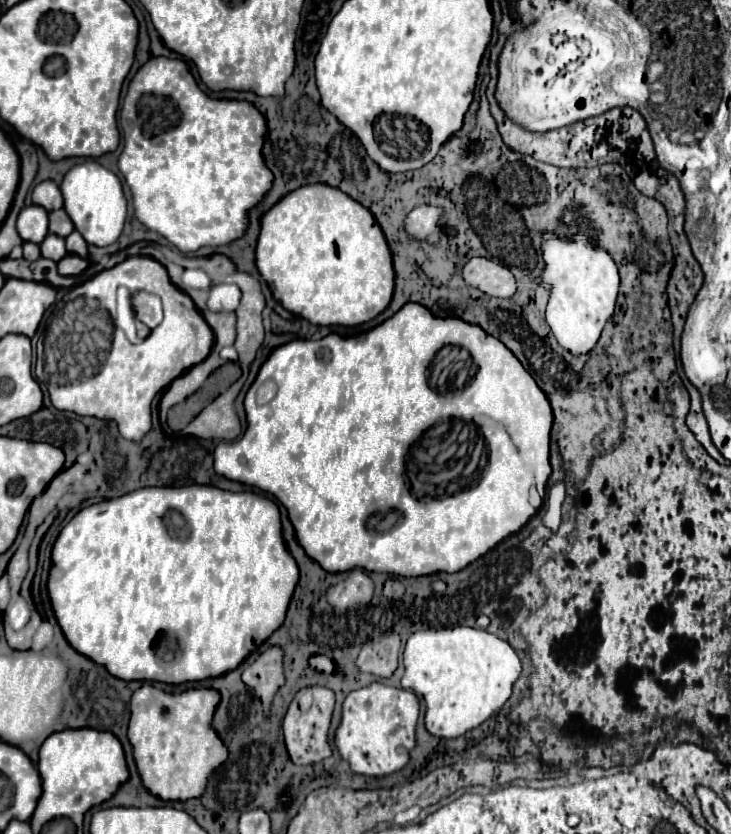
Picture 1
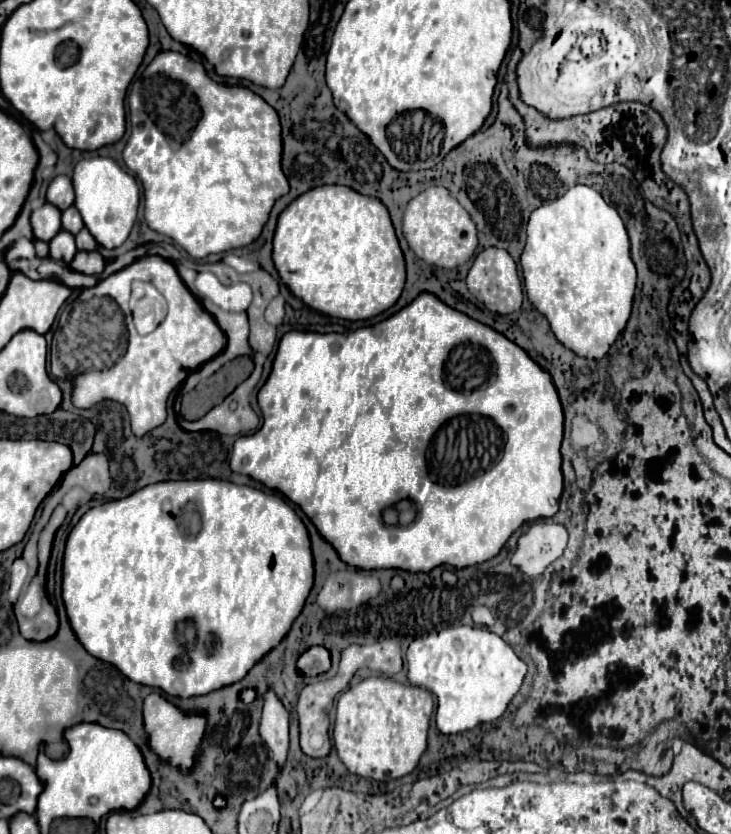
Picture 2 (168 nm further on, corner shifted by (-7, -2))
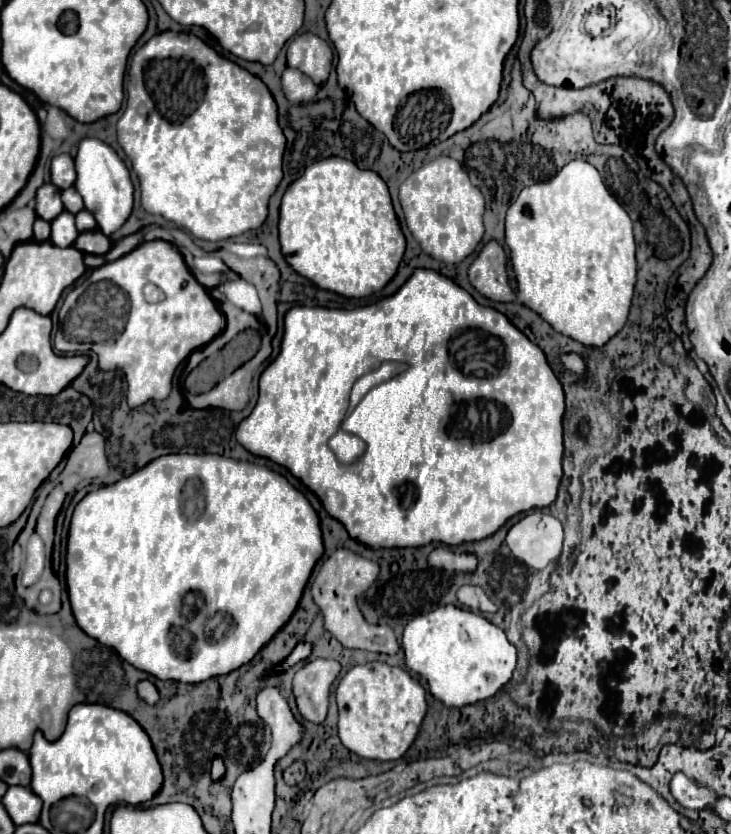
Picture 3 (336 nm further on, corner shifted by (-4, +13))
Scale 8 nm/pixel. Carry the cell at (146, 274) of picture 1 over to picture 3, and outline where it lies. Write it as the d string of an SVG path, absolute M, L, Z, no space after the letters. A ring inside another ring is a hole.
M152 240L92 270L80 286L70 290L60 308L60 324L62 330L54 338L54 348L60 354L74 354L86 348L98 354L100 370L122 370L128 380L128 406L138 408L148 400L168 398L178 364L190 352L214 340L226 326L226 318L190 274L176 246ZM146 282L162 288L164 302L140 302L140 288Z

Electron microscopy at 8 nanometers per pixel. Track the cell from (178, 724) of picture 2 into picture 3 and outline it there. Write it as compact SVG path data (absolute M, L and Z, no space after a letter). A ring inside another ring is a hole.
M142 680L142 682L138 684L138 696L140 696L144 702L148 702L148 704L156 704L158 698L160 698L156 686L154 686L150 680Z

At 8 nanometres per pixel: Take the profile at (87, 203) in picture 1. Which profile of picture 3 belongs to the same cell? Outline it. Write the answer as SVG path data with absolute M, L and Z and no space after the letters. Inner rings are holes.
M84 138L78 146L78 154L74 158L76 164L76 182L74 188L84 200L84 208L96 218L102 234L110 236L116 232L132 212L132 194L134 186L130 180L130 170L122 162L122 158L102 140Z

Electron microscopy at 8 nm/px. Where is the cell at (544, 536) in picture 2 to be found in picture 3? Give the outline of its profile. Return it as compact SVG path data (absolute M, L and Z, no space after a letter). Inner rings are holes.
M530 512L516 522L506 536L510 552L534 570L542 570L562 552L564 528L558 518L544 512Z

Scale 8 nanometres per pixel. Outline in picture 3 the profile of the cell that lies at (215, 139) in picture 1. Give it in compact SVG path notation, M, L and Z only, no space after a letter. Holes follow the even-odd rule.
M158 32L132 56L128 70L128 102L122 118L118 120L116 130L118 130L118 144L130 158L132 170L138 174L142 206L148 214L164 216L166 220L178 224L180 228L188 230L194 238L200 240L226 240L264 224L268 216L268 200L276 192L282 180L282 156L286 148L286 138L282 134L282 128L278 126L276 102L266 84L258 76L252 76L248 70L222 58L218 52L214 52L214 48L210 48L200 38L184 32Z

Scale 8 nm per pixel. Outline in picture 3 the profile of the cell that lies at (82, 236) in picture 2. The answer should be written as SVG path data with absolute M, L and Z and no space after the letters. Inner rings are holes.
M86 210L78 212L78 216L76 216L76 228L78 228L78 232L94 230L94 228L96 228L96 220L94 220L94 216L90 216L90 212L86 212Z

